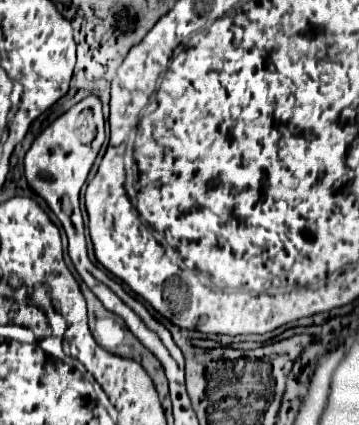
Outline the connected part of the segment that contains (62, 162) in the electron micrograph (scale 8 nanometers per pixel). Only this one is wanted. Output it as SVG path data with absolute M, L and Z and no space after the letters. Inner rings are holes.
M87 96L81 102L77 102L75 106L71 106L65 114L61 114L57 120L53 120L31 144L29 152L25 154L25 176L29 186L49 204L49 208L55 212L55 216L61 220L68 238L68 254L79 272L79 276L83 278L83 282L93 290L93 294L101 300L101 304L121 316L121 318L135 318L135 314L143 320L143 324L153 332L157 332L157 322L146 309L146 307L137 299L133 298L123 288L121 284L117 284L110 274L97 266L89 259L87 253L87 244L85 237L85 225L80 210L80 192L87 174L105 142L105 120L103 120L103 110L101 110L101 100L97 96ZM85 134L93 134L95 138L89 142L83 142ZM109 288L125 302L121 302Z

